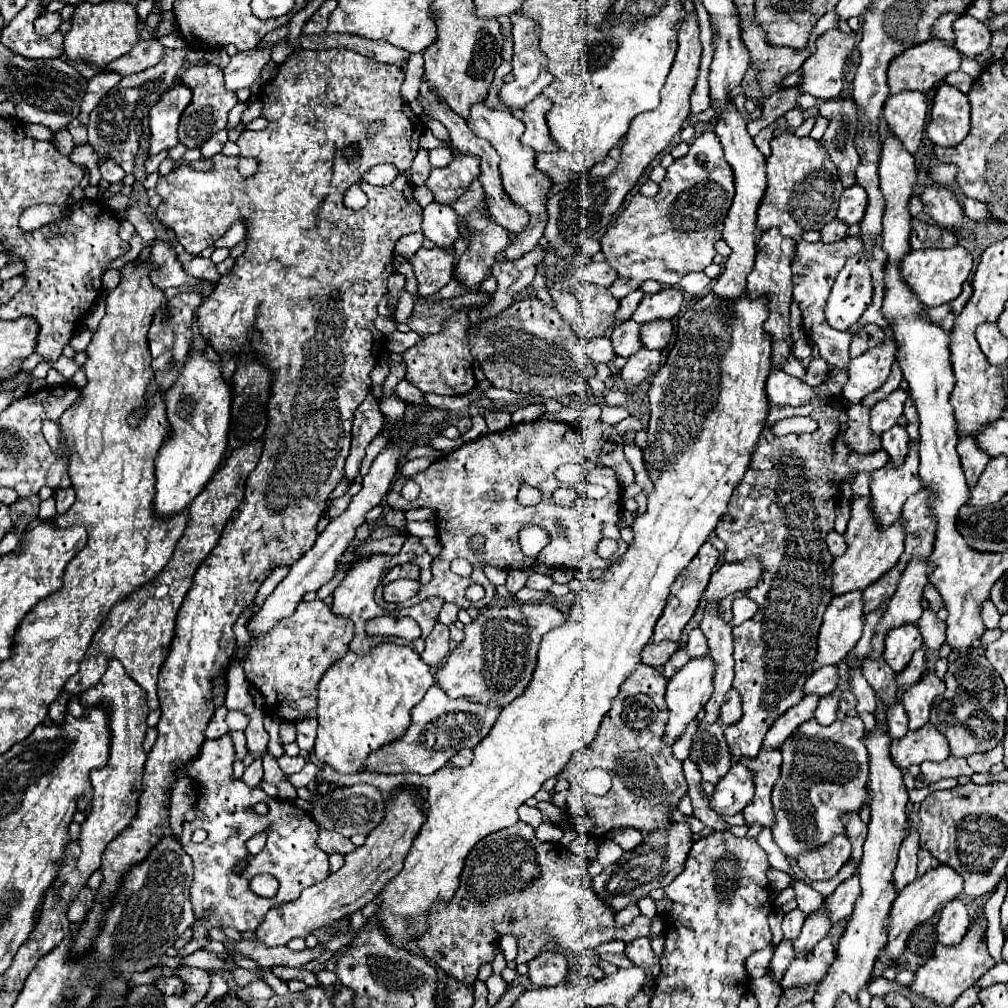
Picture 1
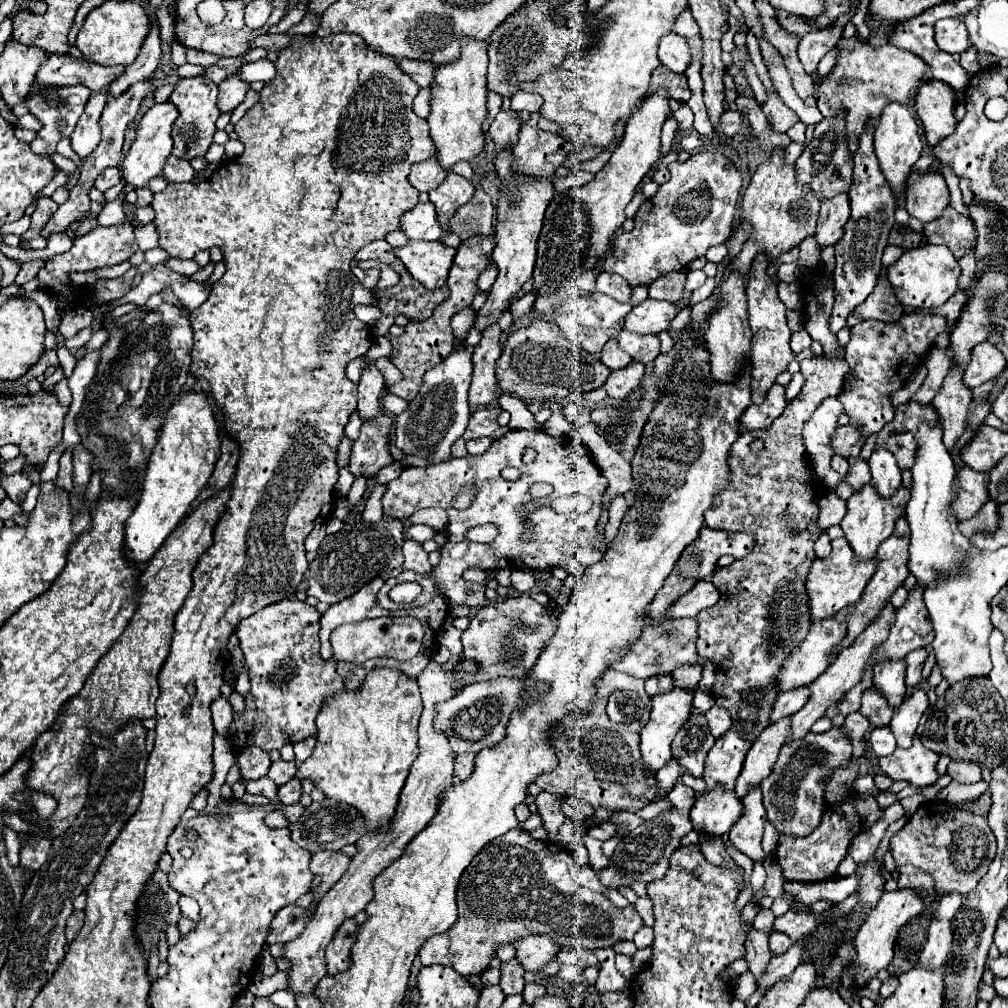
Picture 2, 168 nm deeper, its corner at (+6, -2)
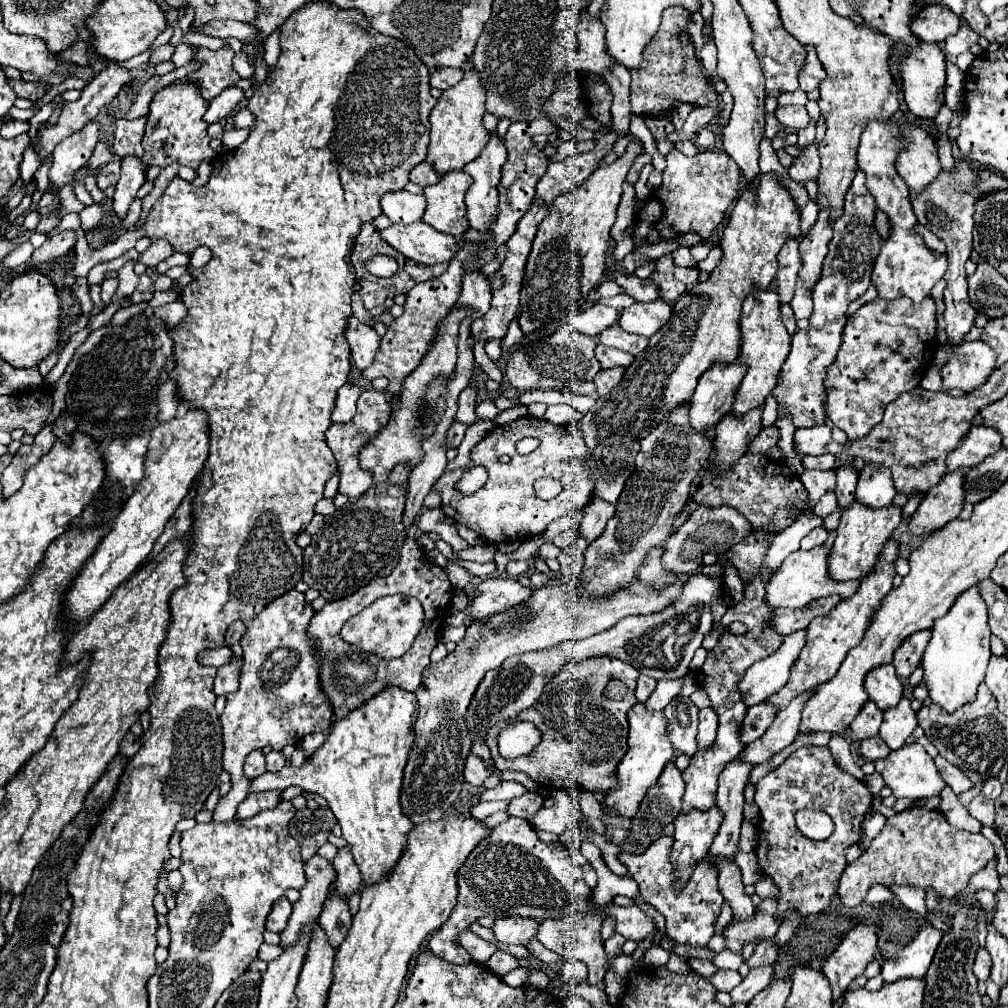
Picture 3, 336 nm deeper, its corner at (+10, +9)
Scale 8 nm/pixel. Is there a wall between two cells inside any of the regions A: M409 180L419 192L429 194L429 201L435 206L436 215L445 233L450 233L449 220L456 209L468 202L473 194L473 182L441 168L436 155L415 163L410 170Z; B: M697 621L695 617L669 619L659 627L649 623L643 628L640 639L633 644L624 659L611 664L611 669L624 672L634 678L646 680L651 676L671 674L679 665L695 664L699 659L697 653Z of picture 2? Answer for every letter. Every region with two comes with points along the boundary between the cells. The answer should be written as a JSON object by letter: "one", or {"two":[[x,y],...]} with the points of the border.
{"A":{"two":[[448,171],[437,186],[426,192]]},"B":"one"}

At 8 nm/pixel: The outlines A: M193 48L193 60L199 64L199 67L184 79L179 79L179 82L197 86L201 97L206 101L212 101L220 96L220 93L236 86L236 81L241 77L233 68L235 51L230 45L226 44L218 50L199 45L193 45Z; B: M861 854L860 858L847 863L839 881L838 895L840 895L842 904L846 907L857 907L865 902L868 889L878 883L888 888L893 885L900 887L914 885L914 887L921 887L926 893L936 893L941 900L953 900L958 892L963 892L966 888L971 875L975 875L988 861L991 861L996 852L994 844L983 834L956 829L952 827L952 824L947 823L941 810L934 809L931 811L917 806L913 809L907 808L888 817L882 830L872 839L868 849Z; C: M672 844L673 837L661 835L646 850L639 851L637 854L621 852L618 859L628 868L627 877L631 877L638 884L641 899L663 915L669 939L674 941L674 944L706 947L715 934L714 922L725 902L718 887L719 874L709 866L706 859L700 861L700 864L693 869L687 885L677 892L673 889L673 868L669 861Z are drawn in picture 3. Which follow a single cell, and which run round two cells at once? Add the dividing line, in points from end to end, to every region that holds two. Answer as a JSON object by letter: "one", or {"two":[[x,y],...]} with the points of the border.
{"A":"one","B":"one","C":"one"}

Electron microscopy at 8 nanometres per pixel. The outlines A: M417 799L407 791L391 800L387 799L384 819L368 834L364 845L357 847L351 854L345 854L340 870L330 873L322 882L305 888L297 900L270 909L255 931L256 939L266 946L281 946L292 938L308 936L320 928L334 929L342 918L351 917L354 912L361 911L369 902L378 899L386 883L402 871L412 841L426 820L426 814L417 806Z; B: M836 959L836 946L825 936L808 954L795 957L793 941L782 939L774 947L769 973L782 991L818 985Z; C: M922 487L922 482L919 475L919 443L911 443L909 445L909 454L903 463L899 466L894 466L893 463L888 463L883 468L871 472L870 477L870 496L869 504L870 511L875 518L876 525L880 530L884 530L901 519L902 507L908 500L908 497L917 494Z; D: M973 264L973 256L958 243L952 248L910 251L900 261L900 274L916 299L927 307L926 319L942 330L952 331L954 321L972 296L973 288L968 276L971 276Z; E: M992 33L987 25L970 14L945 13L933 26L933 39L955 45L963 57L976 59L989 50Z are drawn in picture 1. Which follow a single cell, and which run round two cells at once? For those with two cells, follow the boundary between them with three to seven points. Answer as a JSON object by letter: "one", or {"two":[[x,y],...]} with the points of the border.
{"A":"one","B":{"two":[[794,956],[781,976],[781,980],[778,982]]},"C":"one","D":{"two":[[967,280],[962,285],[961,292],[952,300],[927,308]]},"E":{"two":[[960,15],[952,23],[952,34],[955,44]]}}

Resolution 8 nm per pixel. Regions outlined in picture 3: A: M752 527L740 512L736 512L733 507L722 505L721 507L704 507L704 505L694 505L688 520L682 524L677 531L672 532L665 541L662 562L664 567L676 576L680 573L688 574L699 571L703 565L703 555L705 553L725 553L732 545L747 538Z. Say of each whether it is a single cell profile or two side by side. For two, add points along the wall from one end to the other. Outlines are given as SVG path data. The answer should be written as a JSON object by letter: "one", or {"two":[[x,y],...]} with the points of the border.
{"A":"one"}

